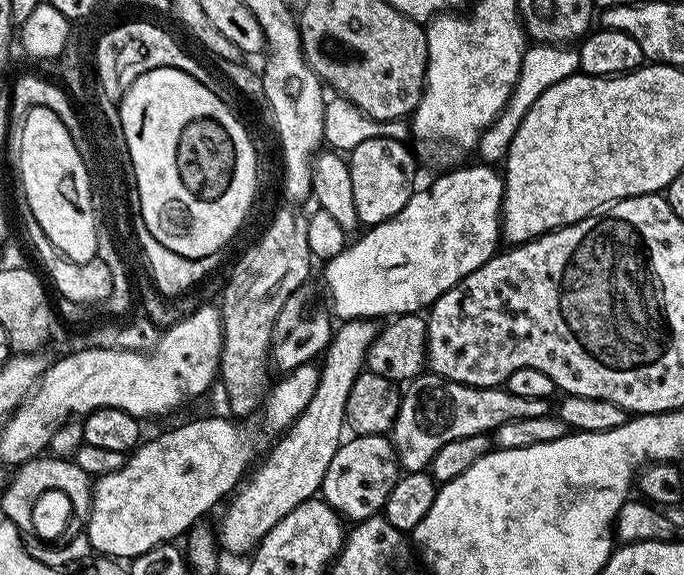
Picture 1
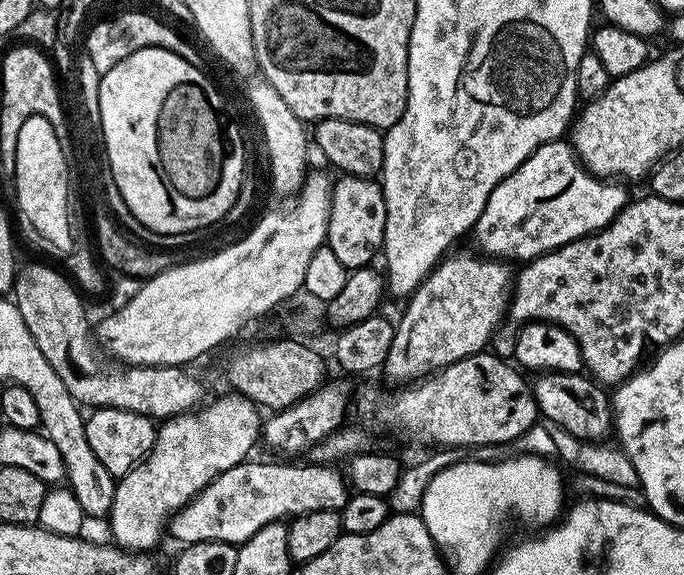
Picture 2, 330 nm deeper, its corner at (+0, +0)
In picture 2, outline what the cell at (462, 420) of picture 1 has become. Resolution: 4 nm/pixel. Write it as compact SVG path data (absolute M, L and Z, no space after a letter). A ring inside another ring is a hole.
M245 462L218 474L214 482L210 482L202 489L195 498L189 502L185 508L178 510L168 521L166 529L167 535L172 535L174 539L181 540L181 545L187 546L198 542L222 542L239 546L246 543L262 526L287 521L313 512L314 510L330 510L339 512L347 502L350 495L350 485L343 471L339 472L339 467L330 464L296 464L300 462L280 462L284 464L252 464Z

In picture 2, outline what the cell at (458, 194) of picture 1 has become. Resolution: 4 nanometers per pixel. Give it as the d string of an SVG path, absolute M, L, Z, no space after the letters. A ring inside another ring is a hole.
M567 139L551 140L526 158L490 194L474 229L476 244L488 258L505 262L536 260L583 236L601 232L630 202L623 183L595 176L576 157Z

